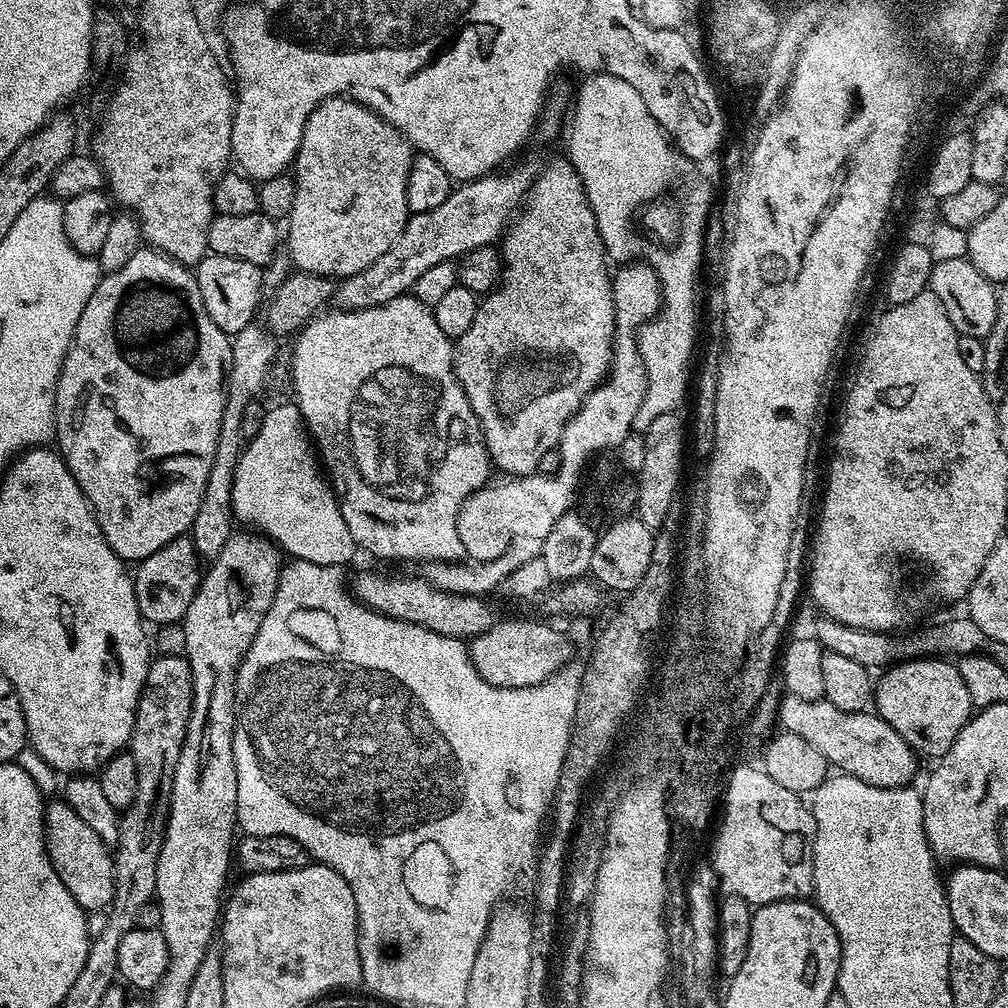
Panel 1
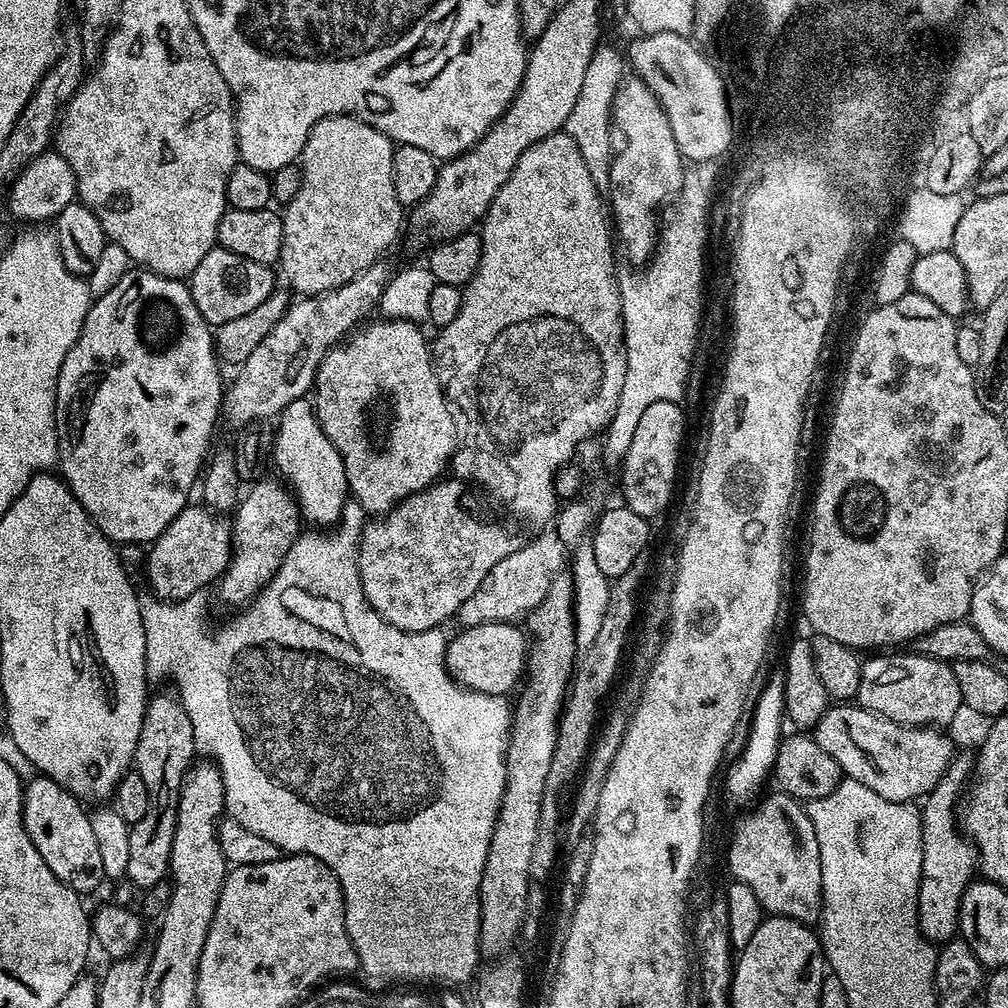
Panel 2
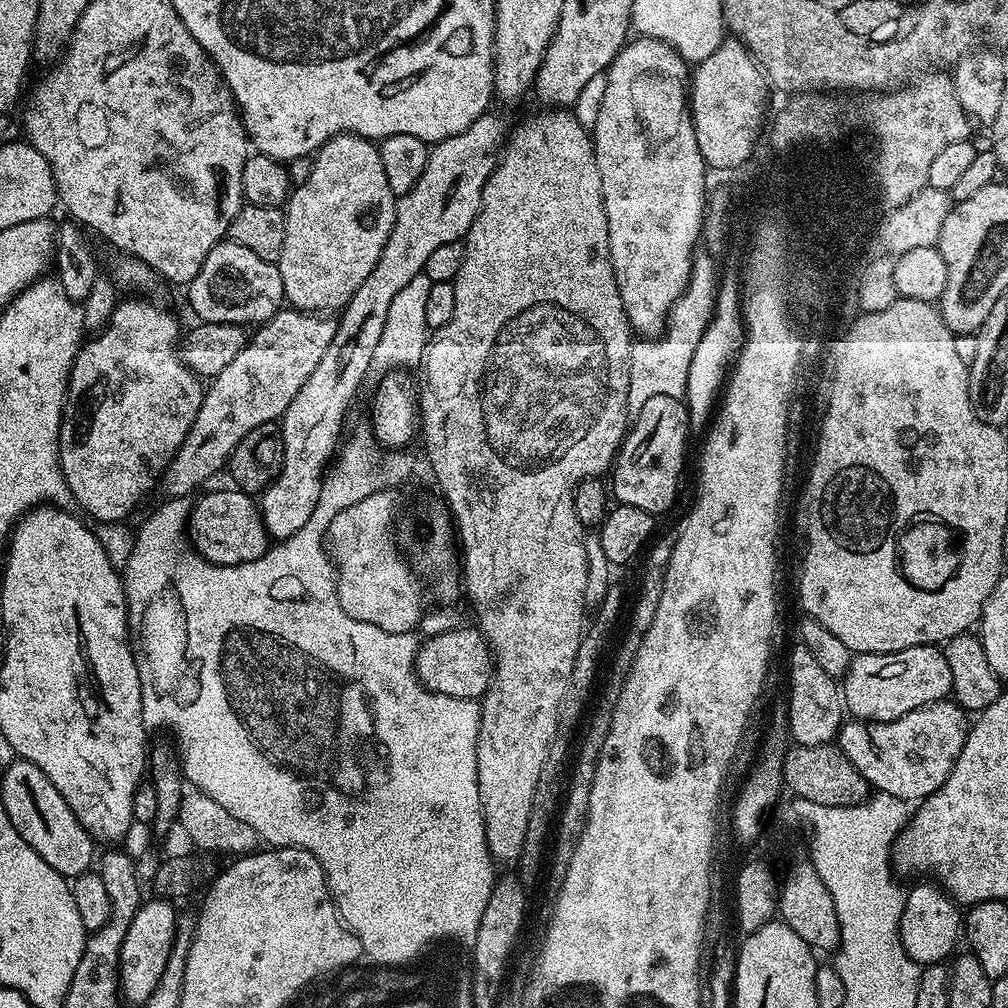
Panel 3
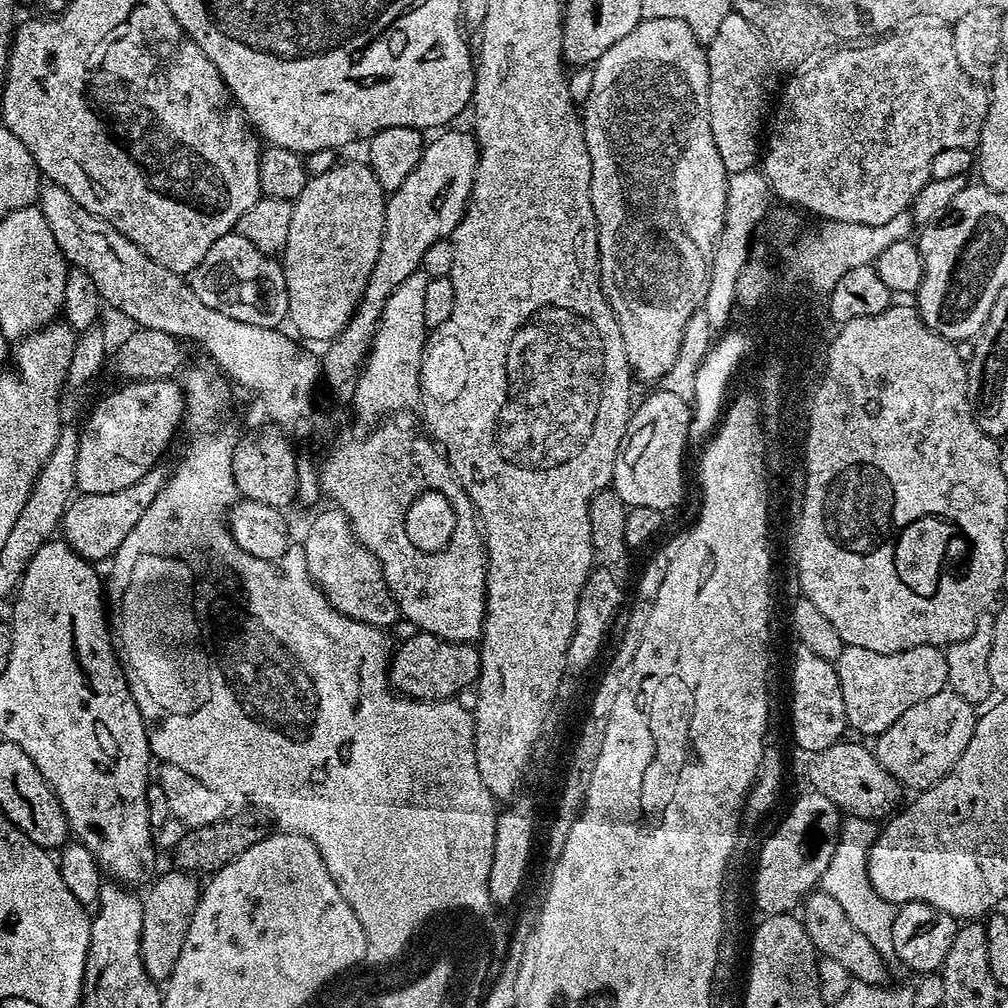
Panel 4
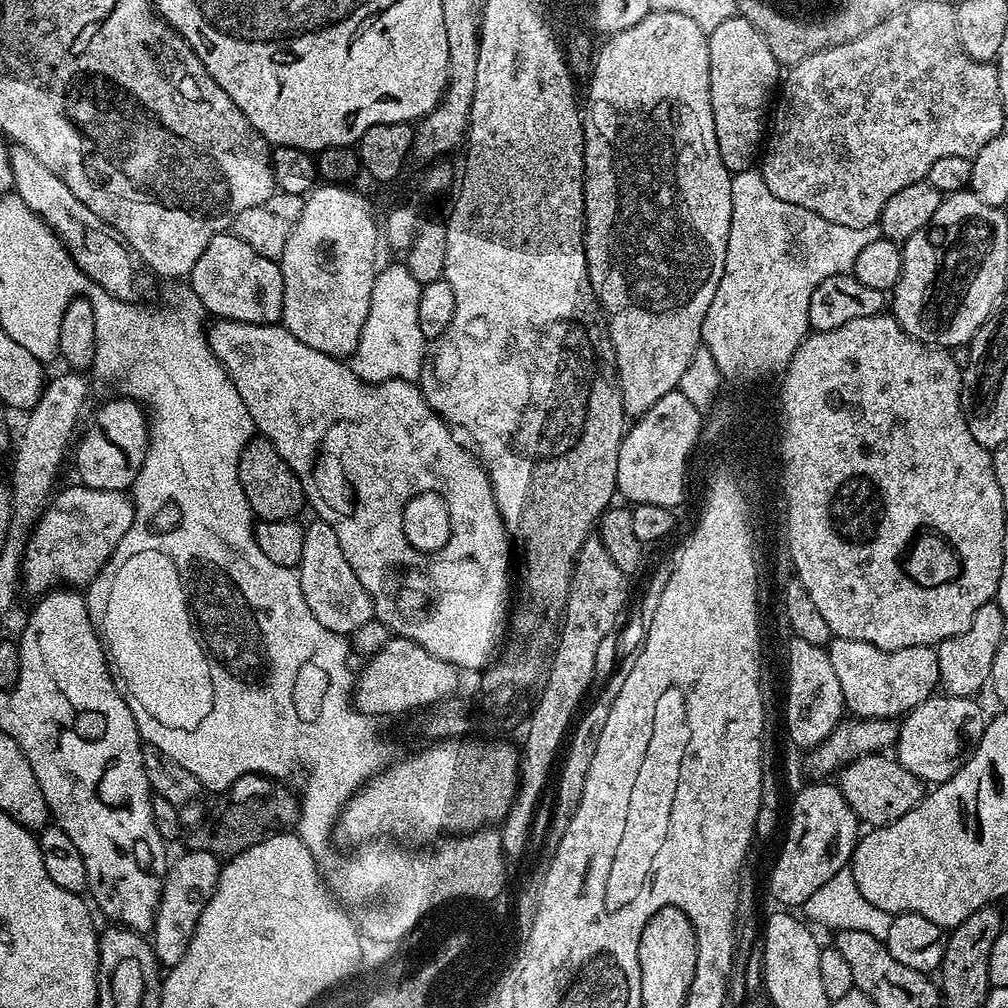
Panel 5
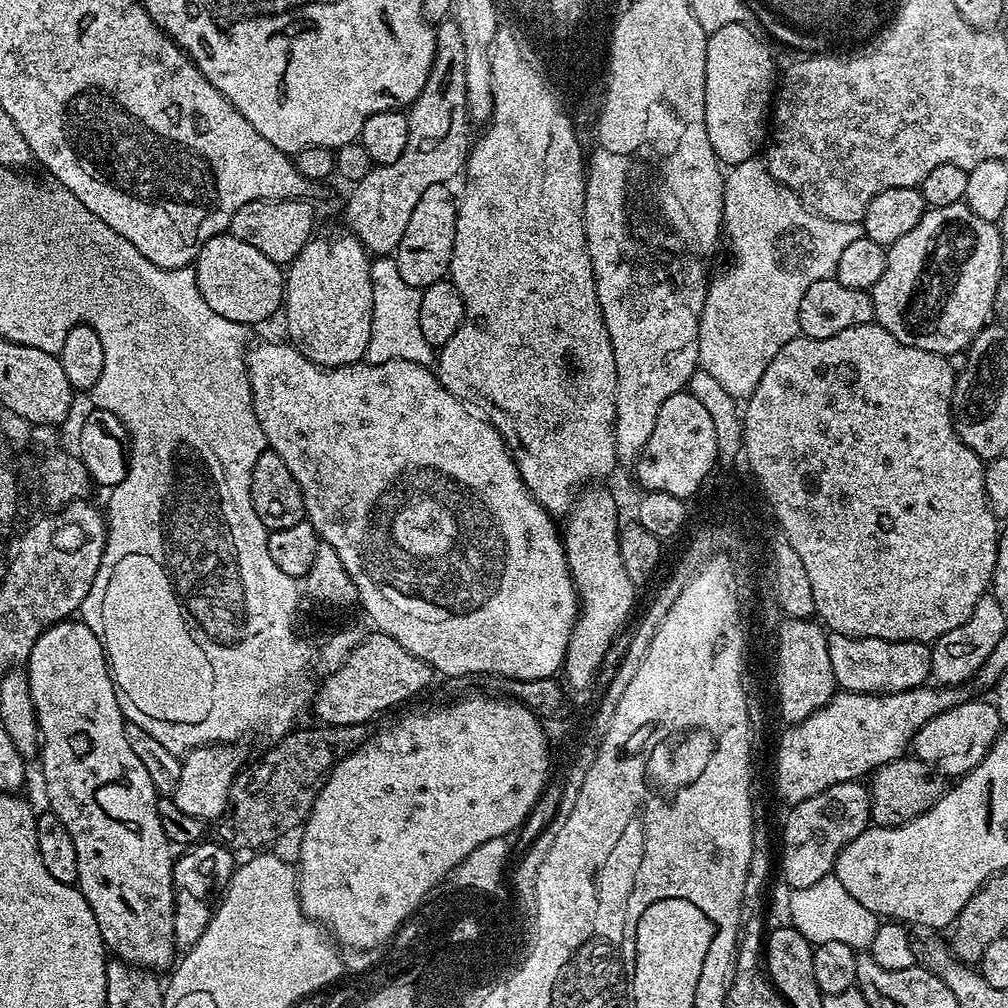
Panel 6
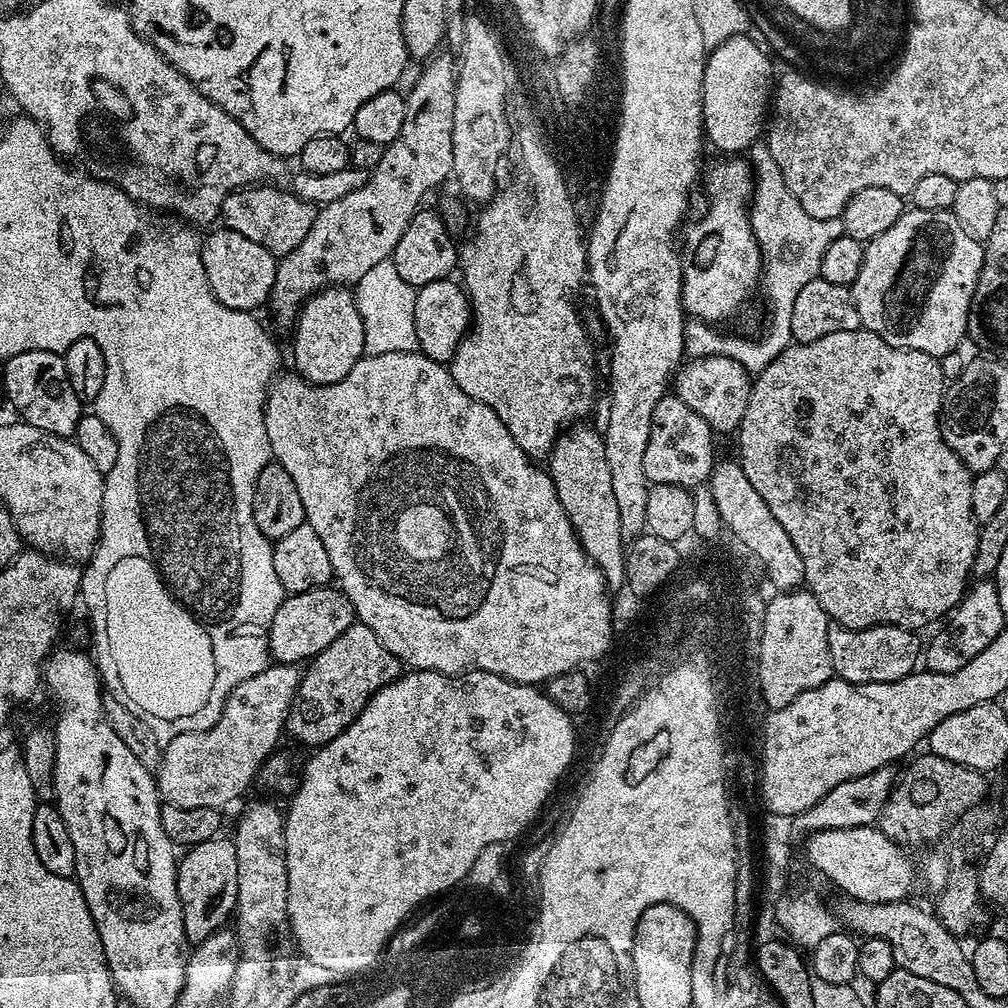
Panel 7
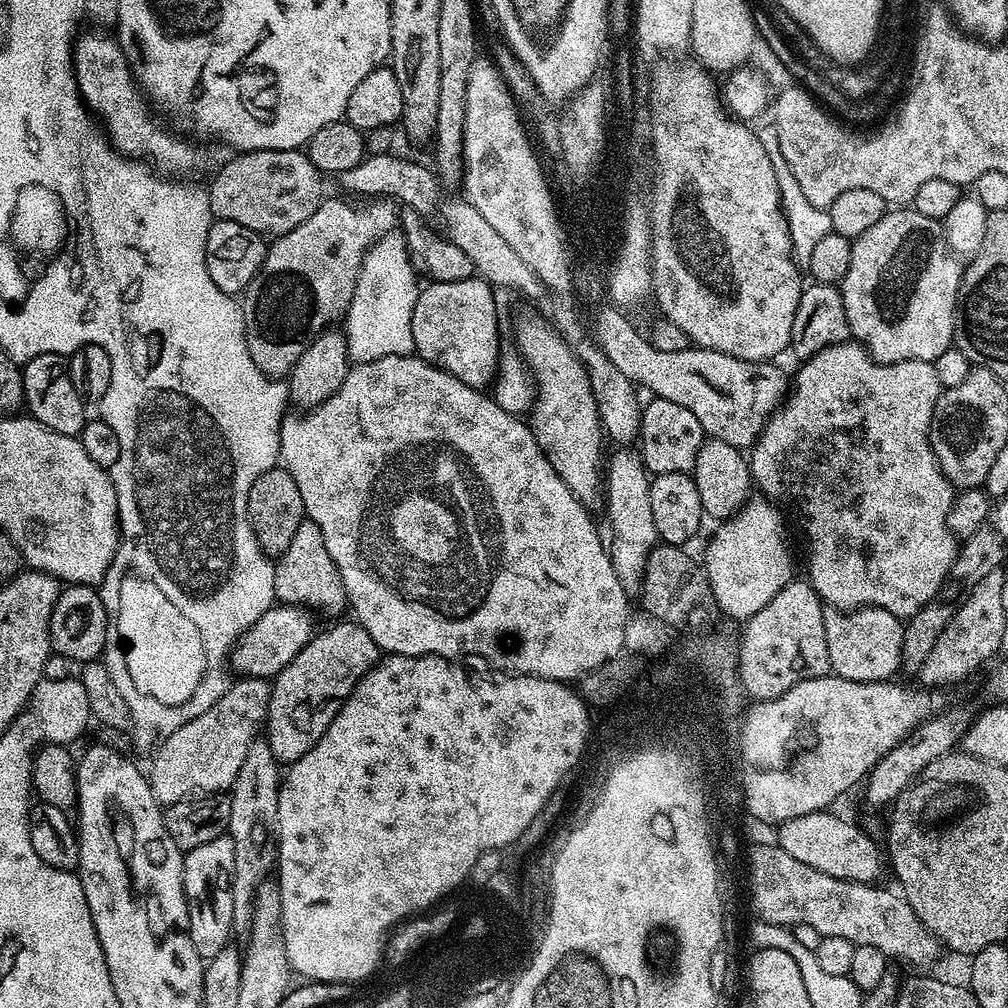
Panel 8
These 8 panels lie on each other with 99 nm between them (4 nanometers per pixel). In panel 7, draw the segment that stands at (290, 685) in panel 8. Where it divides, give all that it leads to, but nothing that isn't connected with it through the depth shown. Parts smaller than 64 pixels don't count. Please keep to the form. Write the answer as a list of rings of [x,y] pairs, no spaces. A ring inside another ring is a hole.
[[[359,622],[351,624],[303,669],[292,708],[288,711],[287,735],[305,744],[308,750],[330,743],[354,722],[354,718],[358,718],[371,696],[401,672],[400,661],[378,642],[378,634],[374,634],[370,626]]]

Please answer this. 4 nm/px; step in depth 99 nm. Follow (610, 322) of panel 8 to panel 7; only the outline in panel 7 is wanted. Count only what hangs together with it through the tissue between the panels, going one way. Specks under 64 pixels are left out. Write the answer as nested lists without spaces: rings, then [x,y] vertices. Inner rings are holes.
[[[725,356],[689,359],[677,369],[672,384],[679,400],[707,422],[713,433],[735,433],[739,429],[752,389],[751,375],[740,363]]]

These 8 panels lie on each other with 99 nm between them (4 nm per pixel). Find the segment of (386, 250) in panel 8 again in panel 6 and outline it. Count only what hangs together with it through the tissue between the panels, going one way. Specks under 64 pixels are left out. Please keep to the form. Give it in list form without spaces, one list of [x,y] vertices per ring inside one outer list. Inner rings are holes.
[[[376,258],[371,261],[371,265],[374,314],[370,326],[367,363],[381,364],[387,360],[409,360],[415,364],[431,365],[434,360],[434,346],[426,342],[426,338],[422,338],[422,326],[418,326],[421,289],[408,285],[402,279],[395,259]]]

